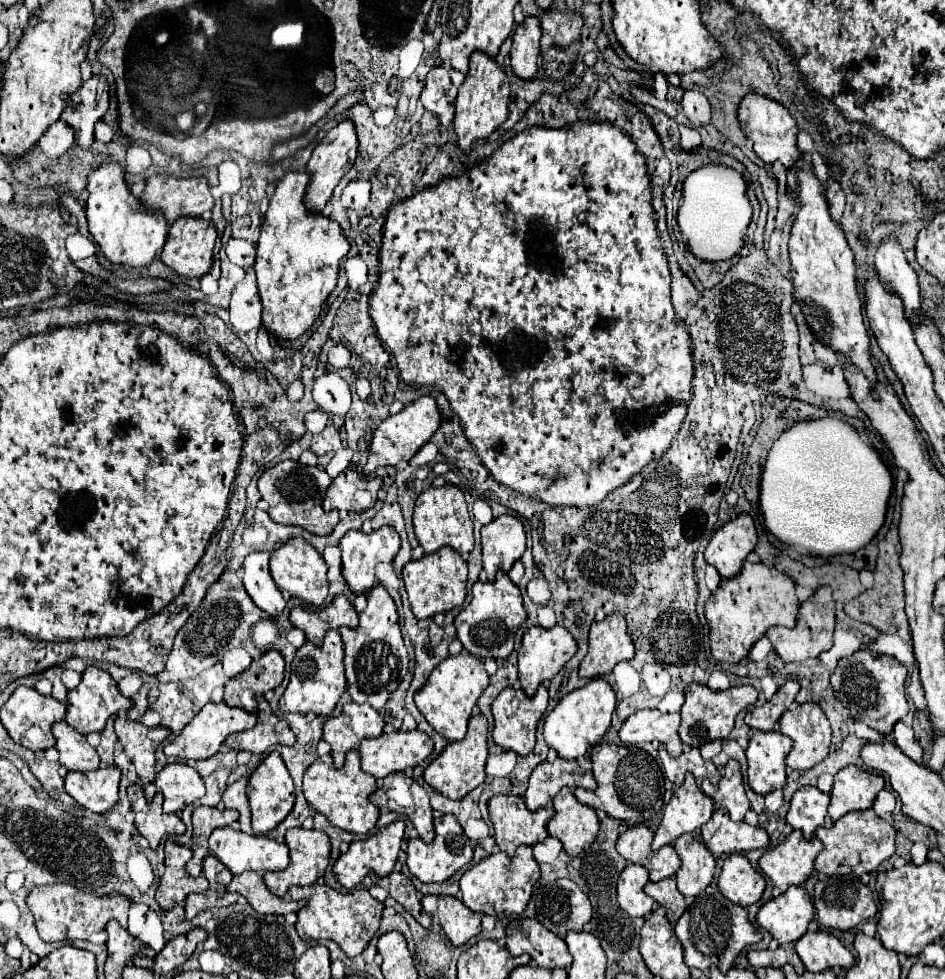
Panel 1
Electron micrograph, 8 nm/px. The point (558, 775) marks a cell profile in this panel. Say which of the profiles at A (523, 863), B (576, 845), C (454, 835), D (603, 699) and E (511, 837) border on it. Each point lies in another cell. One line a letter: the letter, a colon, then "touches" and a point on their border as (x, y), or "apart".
A: apart
B: touches (558, 792)
C: apart
D: touches (567, 758)
E: touches (536, 809)

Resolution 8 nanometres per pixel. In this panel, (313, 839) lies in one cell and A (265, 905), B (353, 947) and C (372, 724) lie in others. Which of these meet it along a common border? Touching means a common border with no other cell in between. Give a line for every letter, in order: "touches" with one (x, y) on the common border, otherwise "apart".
A: touches (270, 890)
B: touches (298, 885)
C: apart

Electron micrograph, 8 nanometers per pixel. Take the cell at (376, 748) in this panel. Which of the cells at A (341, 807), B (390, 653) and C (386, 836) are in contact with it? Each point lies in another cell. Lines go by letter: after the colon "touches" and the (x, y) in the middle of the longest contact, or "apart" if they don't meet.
A: touches (365, 770)
B: apart
C: apart

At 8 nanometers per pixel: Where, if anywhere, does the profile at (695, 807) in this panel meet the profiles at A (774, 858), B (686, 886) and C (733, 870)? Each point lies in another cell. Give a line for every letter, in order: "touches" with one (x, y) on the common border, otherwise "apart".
A: apart
B: touches (683, 834)
C: apart

